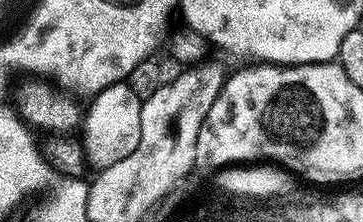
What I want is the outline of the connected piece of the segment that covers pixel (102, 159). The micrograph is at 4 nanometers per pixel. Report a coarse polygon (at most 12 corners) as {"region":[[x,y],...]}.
{"region":[[132,83],[107,86],[83,112],[88,167],[123,162],[141,133]]}

